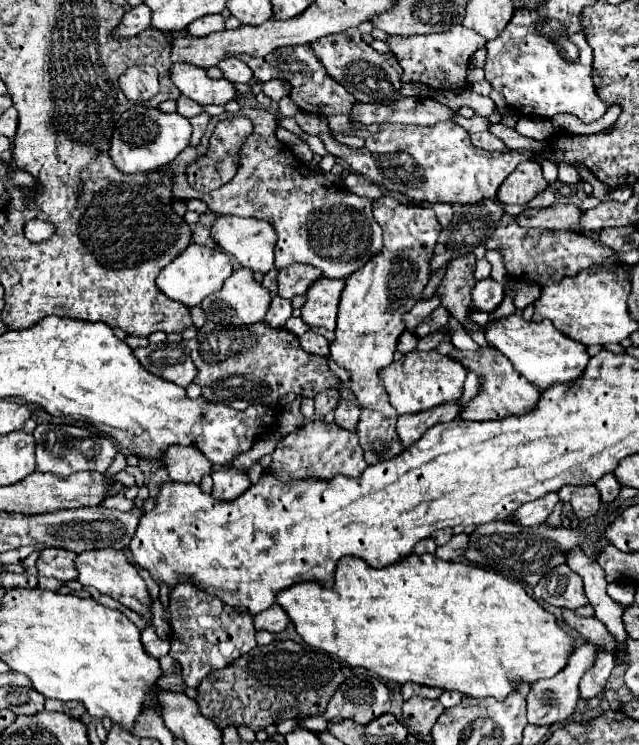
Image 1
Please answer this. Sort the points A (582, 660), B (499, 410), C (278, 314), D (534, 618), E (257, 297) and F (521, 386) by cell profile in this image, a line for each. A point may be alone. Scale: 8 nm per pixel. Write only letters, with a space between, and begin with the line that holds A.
A
B F
C
D
E

